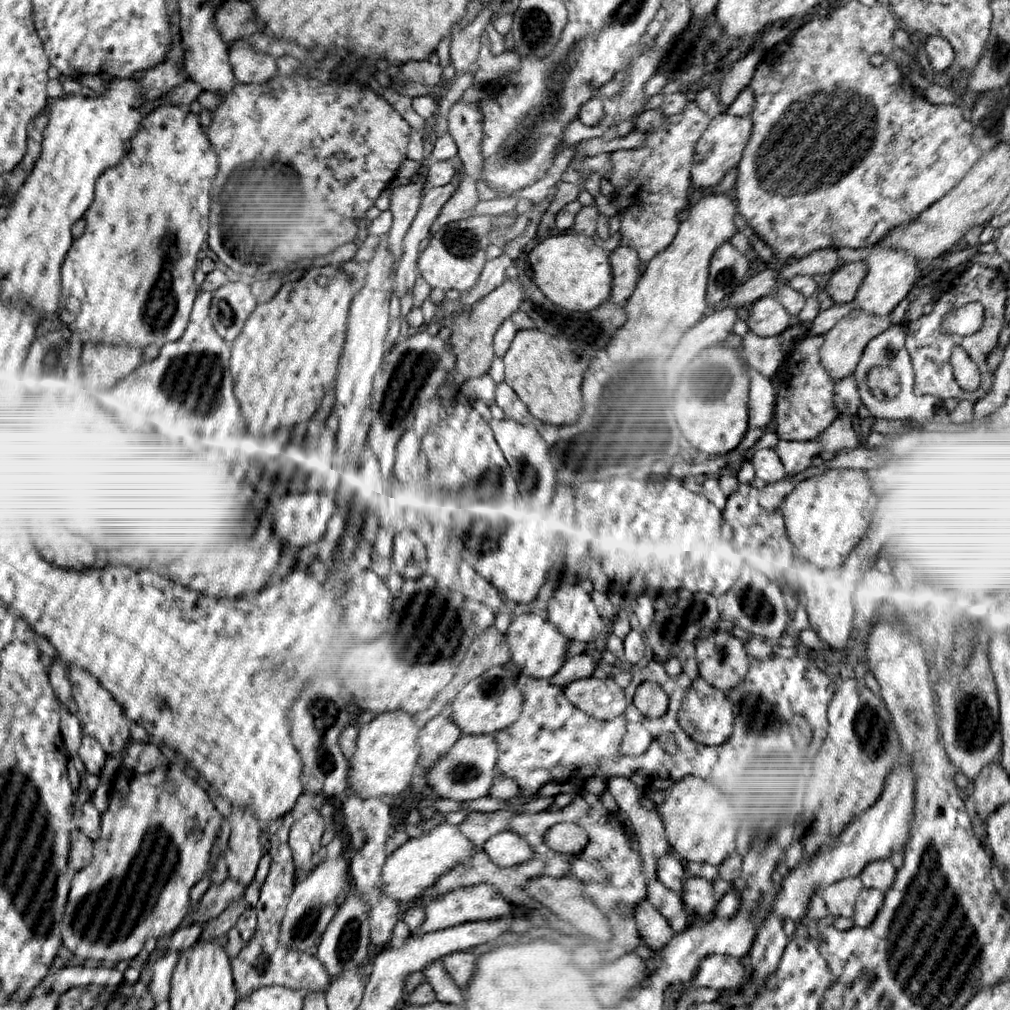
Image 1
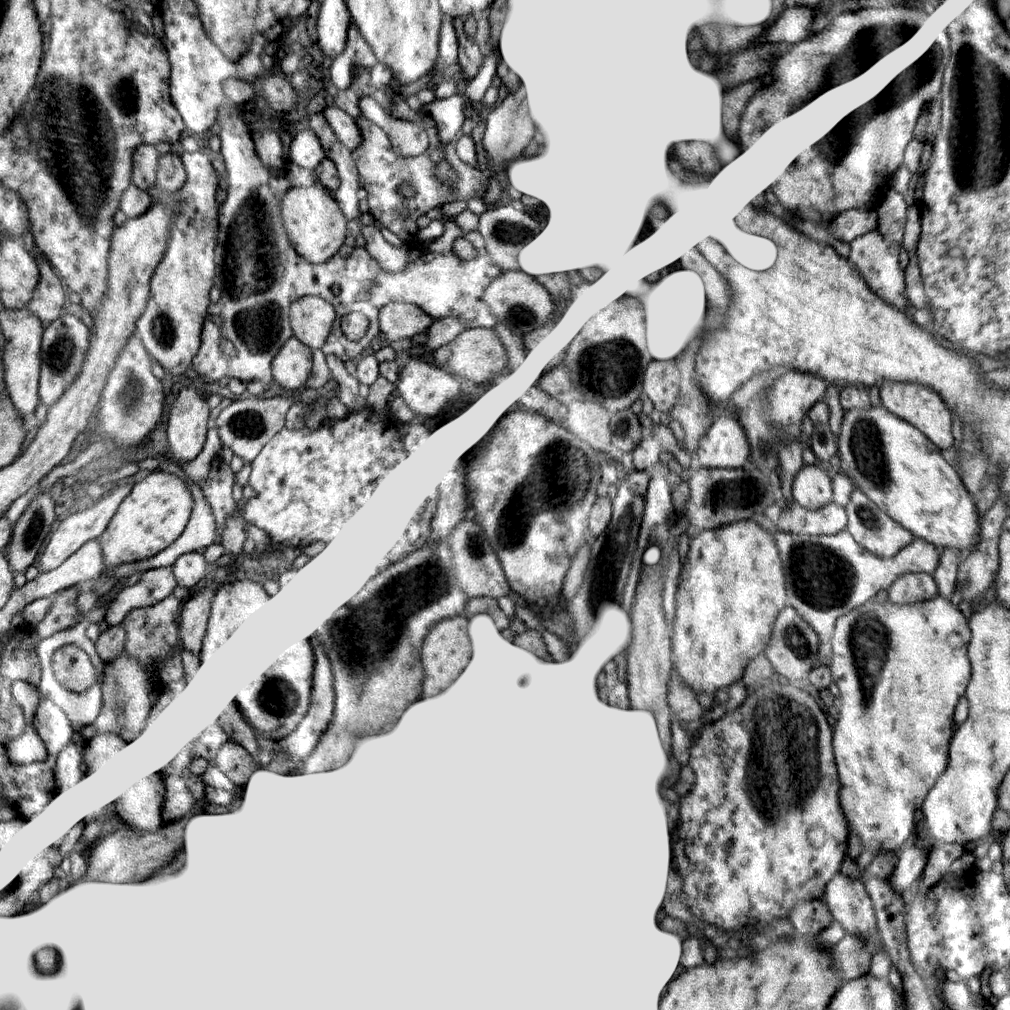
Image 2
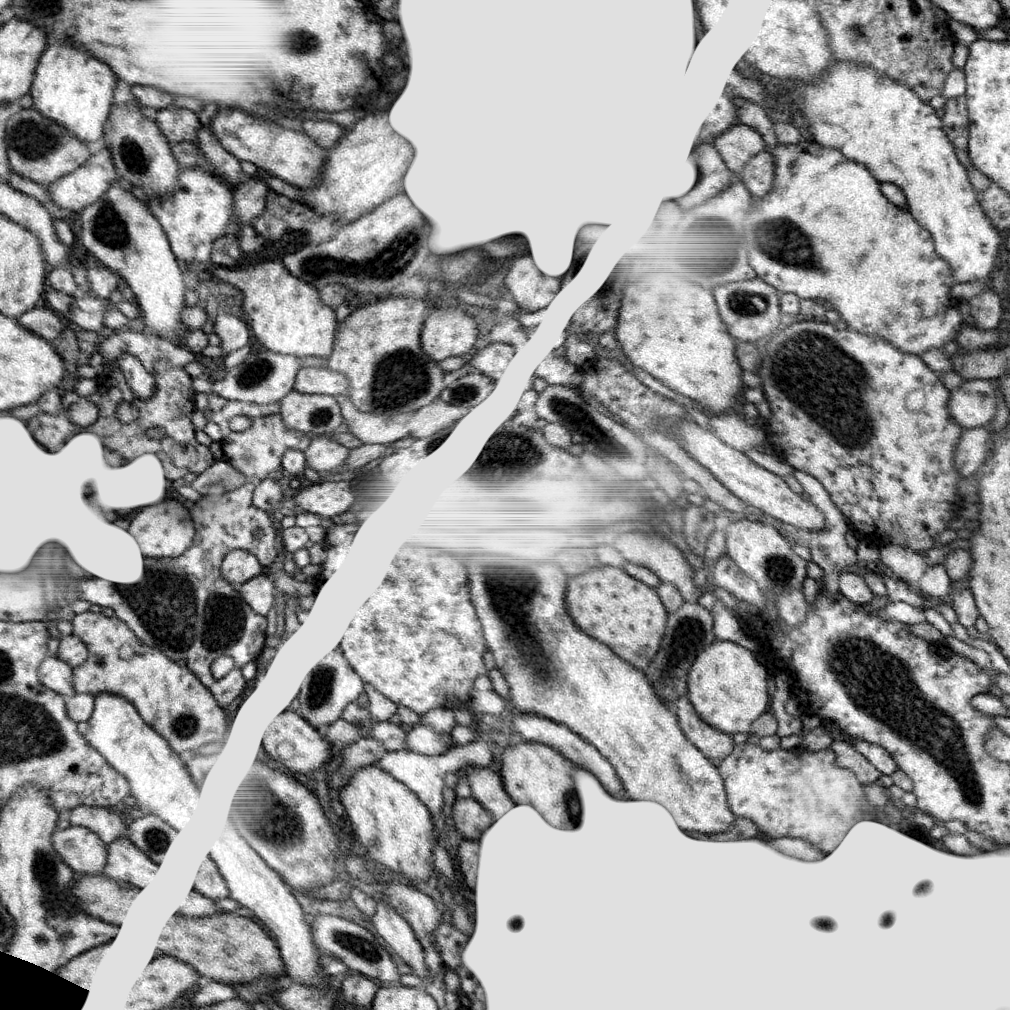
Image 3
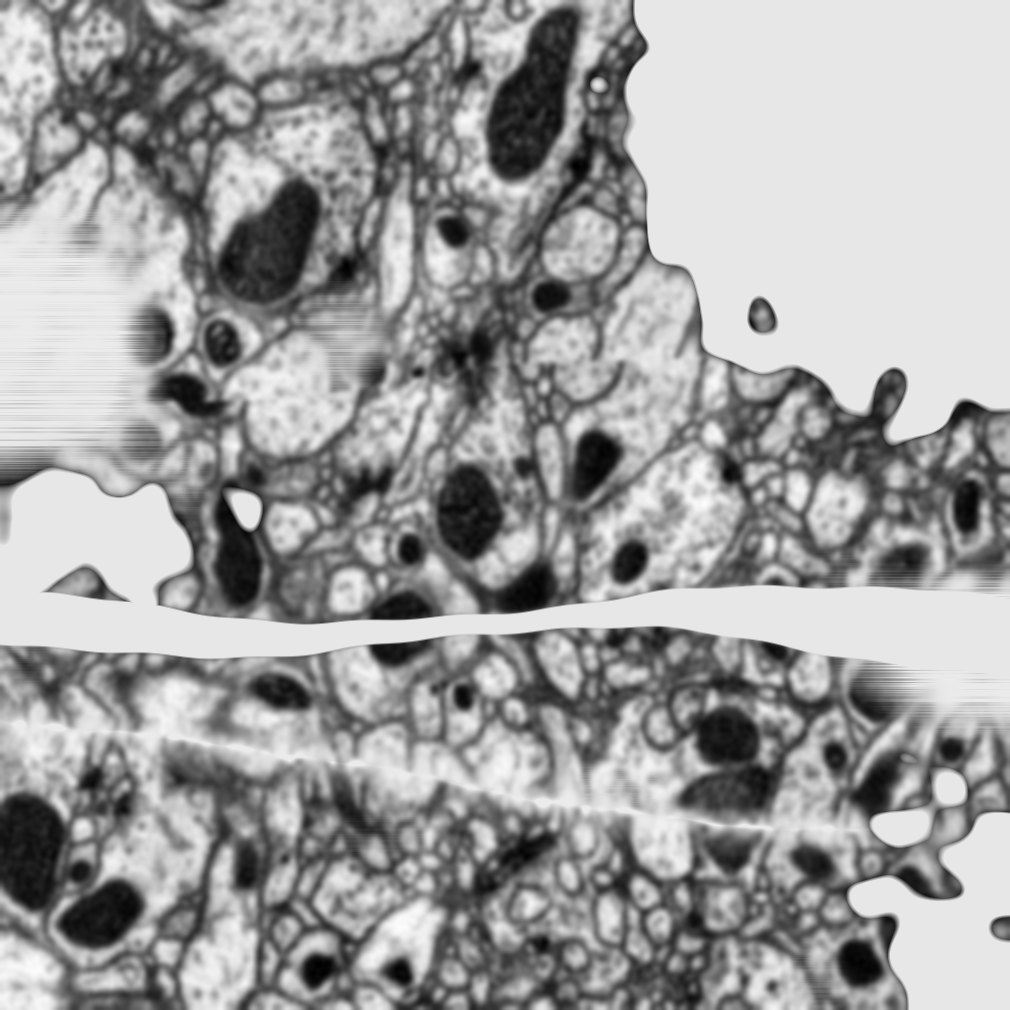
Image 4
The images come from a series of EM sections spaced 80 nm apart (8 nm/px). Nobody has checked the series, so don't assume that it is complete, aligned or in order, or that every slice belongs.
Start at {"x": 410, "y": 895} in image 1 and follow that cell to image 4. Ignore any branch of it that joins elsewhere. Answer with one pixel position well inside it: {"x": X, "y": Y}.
{"x": 396, "y": 957}

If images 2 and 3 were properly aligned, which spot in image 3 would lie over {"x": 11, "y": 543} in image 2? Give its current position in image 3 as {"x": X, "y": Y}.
{"x": 373, "y": 975}

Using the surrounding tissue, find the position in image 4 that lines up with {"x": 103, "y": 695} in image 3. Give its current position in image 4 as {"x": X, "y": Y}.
{"x": 851, "y": 844}

